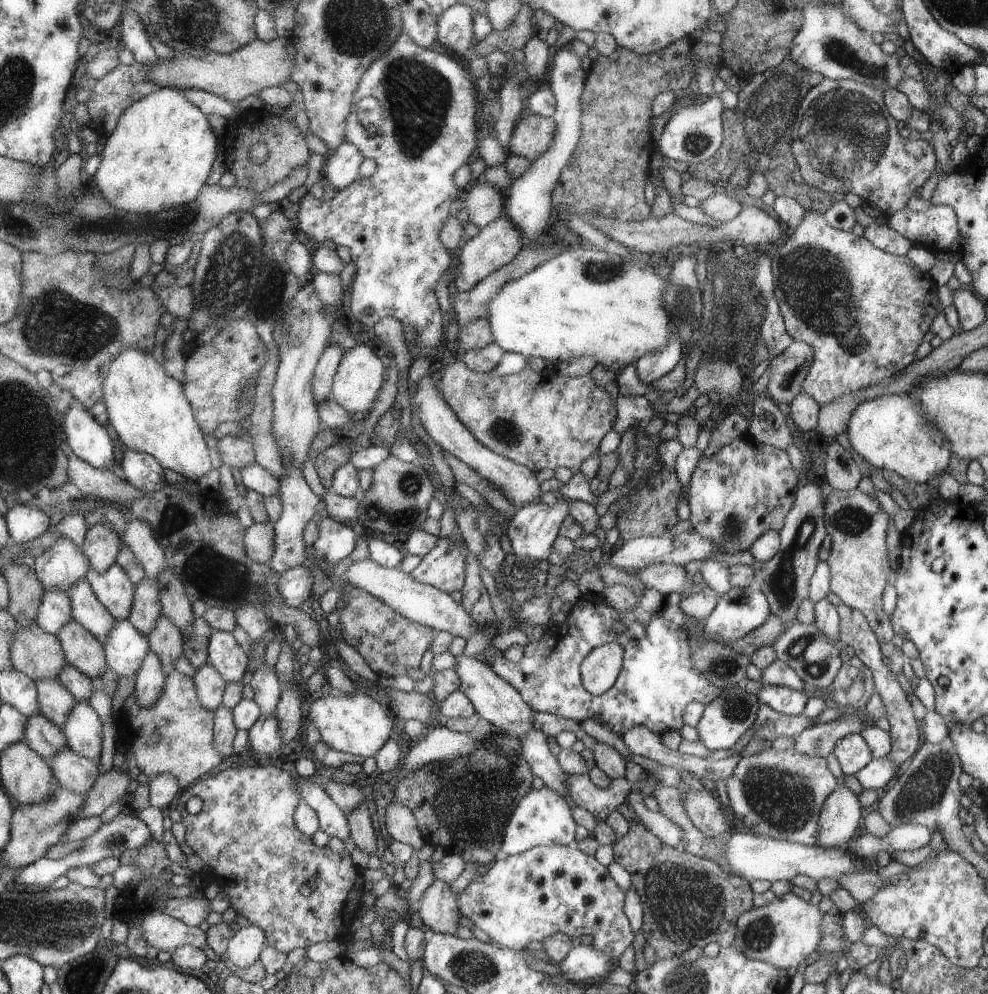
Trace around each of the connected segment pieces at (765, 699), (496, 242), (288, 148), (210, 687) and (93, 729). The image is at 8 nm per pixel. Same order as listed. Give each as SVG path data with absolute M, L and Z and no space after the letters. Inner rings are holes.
M763 684L760 692L760 702L768 704L772 710L786 716L798 716L807 707L808 697L803 691L781 686L766 686Z
M500 216L488 224L488 226L481 227L480 232L476 236L471 237L462 248L460 254L457 256L456 268L453 276L450 278L454 282L457 290L460 292L468 292L473 287L478 286L480 282L491 275L492 272L506 266L508 262L512 262L519 255L523 248L522 232L508 220L506 216Z
M247 112L237 119L230 120L225 131L225 168L234 174L234 186L244 190L261 193L270 189L274 184L288 178L294 168L308 164L310 149L306 144L305 136L300 132L295 122L278 118L272 112ZM257 141L264 142L268 148L266 160L256 164L250 160L249 148Z
M206 663L196 669L192 682L196 685L199 693L200 704L215 713L216 709L222 706L223 694L227 686L224 677L220 676L215 666Z
M75 702L62 729L72 752L99 762L104 738L102 726L100 716L89 702Z

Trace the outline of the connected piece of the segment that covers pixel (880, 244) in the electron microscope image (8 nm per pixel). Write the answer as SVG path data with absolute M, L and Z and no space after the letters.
M885 220L874 221L868 228L865 228L863 236L882 252L893 255L906 256L908 250L914 246L911 240L892 230Z

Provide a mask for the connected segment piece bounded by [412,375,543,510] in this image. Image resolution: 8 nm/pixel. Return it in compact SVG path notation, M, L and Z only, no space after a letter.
M427 375L420 378L412 402L414 402L414 408L418 412L418 420L430 435L430 438L435 440L441 448L450 452L452 456L456 456L460 462L467 464L478 476L481 476L484 480L490 480L492 484L496 484L504 492L504 498L510 502L512 508L518 510L527 504L541 502L540 497L543 490L540 488L535 472L531 468L516 464L516 462L512 462L492 452L487 446L480 444L479 439L471 429L459 419L458 414L451 408L451 405L444 400L441 392L436 390L436 384L434 384L432 376Z

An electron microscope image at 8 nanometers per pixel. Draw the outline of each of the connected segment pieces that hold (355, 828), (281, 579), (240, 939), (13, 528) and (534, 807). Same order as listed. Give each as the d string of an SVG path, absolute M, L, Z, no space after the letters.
M364 802L346 813L348 814L346 818L348 826L350 826L350 836L354 840L355 845L362 852L367 852L369 856L378 854L376 834L374 834L367 803Z
M304 565L290 568L282 574L275 574L276 587L284 604L292 608L299 608L308 598L314 597L312 584L314 575Z
M258 926L237 927L222 956L224 962L221 966L226 967L227 964L230 964L237 969L246 968L259 959L260 952L267 945L266 936Z
M33 503L14 507L7 514L7 519L13 540L20 544L38 539L50 526L48 514Z
M548 786L532 790L520 800L507 824L503 835L502 852L512 856L537 846L550 846L551 844L573 846L576 825L570 804L560 794L552 792Z

